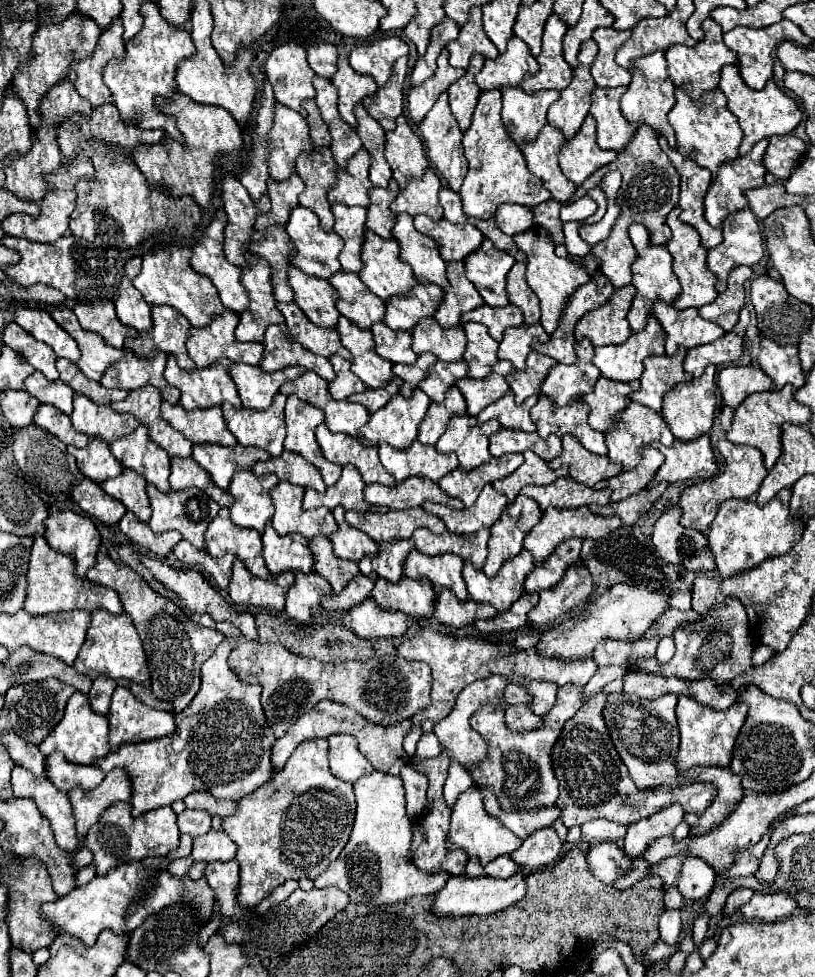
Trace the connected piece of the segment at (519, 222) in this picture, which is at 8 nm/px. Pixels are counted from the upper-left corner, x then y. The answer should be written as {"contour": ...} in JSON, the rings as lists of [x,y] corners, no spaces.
{"contour":[[[502,204],[494,216],[497,220],[497,226],[510,236],[525,232],[533,226],[531,210],[529,207],[519,204]]]}

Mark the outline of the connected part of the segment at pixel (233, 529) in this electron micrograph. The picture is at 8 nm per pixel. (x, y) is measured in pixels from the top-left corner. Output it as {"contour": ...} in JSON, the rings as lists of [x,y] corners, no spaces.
{"contour":[[[221,508],[207,528],[207,554],[211,558],[223,558],[227,552],[243,560],[251,574],[263,580],[271,578],[261,554],[261,534],[251,528],[235,526],[229,518],[229,508]]]}

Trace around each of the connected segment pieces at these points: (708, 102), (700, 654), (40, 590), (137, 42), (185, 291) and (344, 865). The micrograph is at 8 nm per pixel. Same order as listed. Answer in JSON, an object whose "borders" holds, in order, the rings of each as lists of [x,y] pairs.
{"borders":[[[[679,88],[675,90],[675,96],[677,104],[669,112],[669,124],[675,128],[679,152],[685,158],[691,158],[699,166],[707,168],[713,174],[713,178],[717,178],[719,168],[727,162],[733,162],[739,156],[739,144],[743,140],[739,120],[727,108],[727,100],[719,88],[715,92],[707,92],[703,104],[691,104],[689,96]]],[[[731,598],[727,602],[727,606],[715,608],[713,612],[709,612],[707,618],[703,618],[695,624],[687,624],[685,628],[679,628],[673,638],[677,642],[675,644],[677,652],[671,658],[671,662],[667,662],[667,664],[663,664],[663,668],[659,668],[659,666],[655,666],[657,662],[654,656],[645,660],[637,660],[635,670],[653,672],[663,676],[677,676],[681,680],[713,678],[717,684],[725,684],[751,668],[754,642],[745,608],[735,598]]],[[[35,536],[35,544],[31,548],[29,572],[27,572],[27,598],[25,598],[23,610],[29,614],[51,614],[51,612],[63,612],[63,610],[75,610],[75,608],[81,608],[81,610],[105,608],[113,614],[123,612],[123,604],[115,590],[103,588],[89,580],[79,580],[75,576],[73,558],[61,552],[55,552],[43,536]]],[[[145,2],[141,6],[141,14],[145,18],[143,30],[131,42],[127,42],[123,60],[113,60],[111,66],[105,66],[103,80],[113,94],[115,106],[119,108],[123,120],[129,120],[133,126],[141,126],[141,128],[165,128],[165,132],[173,140],[183,144],[183,136],[177,130],[175,116],[171,114],[165,116],[155,104],[155,98],[161,96],[163,100],[171,100],[171,96],[177,90],[177,84],[175,84],[177,66],[179,62],[195,56],[195,46],[191,42],[189,32],[171,28],[171,24],[163,20],[157,4]]],[[[163,246],[155,248],[151,254],[143,256],[143,266],[141,274],[133,280],[133,286],[143,294],[149,306],[171,306],[177,312],[181,312],[193,328],[207,328],[215,318],[223,314],[223,304],[219,298],[219,292],[207,280],[207,276],[197,274],[191,268],[191,248],[189,246]]],[[[373,772],[357,780],[353,786],[353,792],[357,798],[357,812],[355,812],[355,824],[353,824],[349,842],[341,850],[339,858],[331,862],[321,876],[315,878],[315,888],[327,888],[327,886],[339,888],[345,894],[349,894],[349,900],[353,904],[397,904],[417,894],[429,896],[439,892],[439,888],[443,888],[443,884],[447,882],[449,874],[447,872],[427,874],[427,872],[421,872],[413,862],[409,862],[407,852],[411,842],[411,820],[405,812],[405,790],[403,790],[401,778]]]]}

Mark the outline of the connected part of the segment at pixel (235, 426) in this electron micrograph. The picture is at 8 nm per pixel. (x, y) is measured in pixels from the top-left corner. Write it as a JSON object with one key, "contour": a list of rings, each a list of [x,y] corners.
{"contour":[[[275,396],[271,408],[263,412],[245,412],[243,408],[235,412],[229,404],[223,404],[223,418],[227,428],[237,436],[239,444],[243,446],[257,446],[267,450],[273,458],[283,454],[283,440],[285,440],[285,396]]]}

